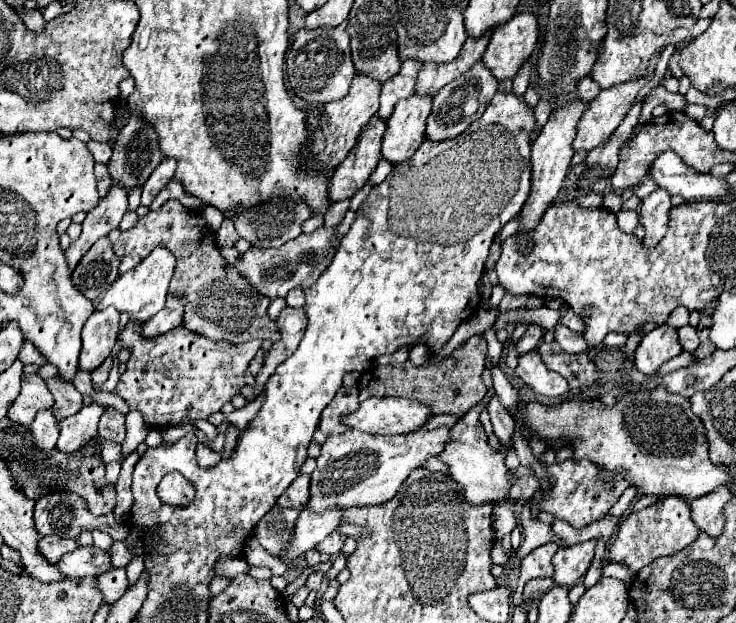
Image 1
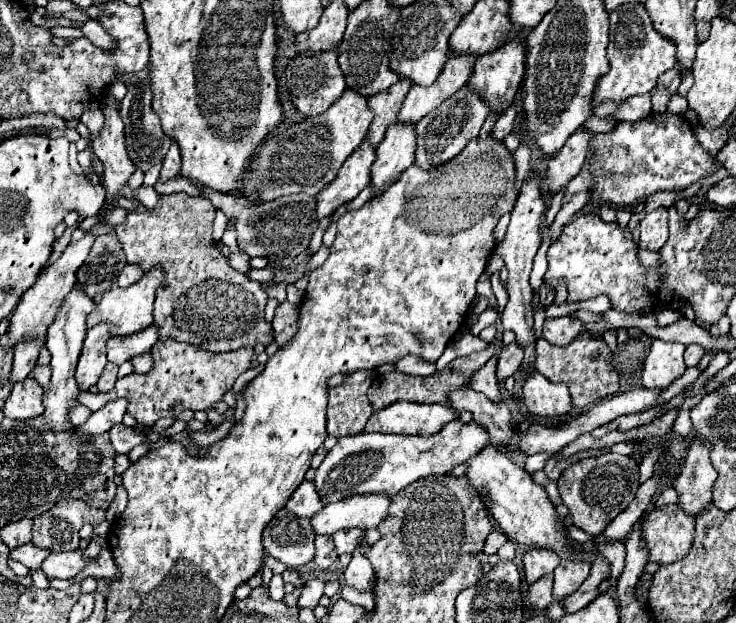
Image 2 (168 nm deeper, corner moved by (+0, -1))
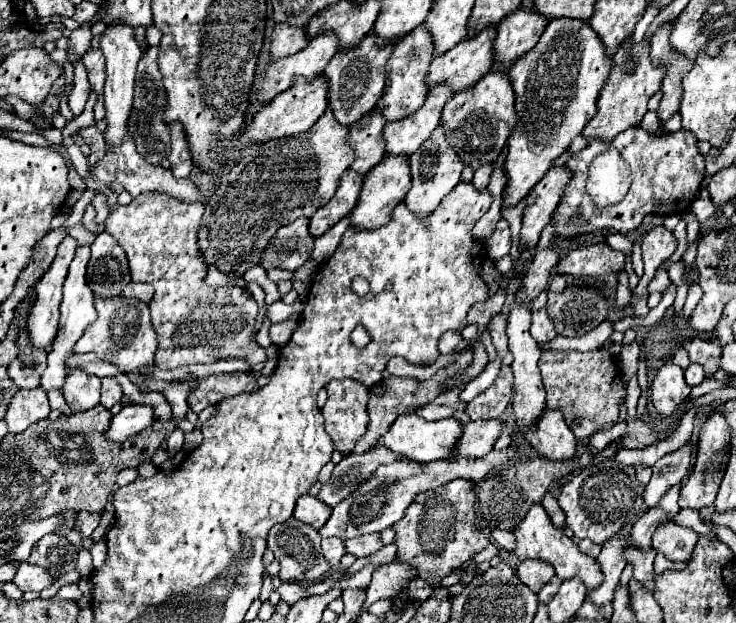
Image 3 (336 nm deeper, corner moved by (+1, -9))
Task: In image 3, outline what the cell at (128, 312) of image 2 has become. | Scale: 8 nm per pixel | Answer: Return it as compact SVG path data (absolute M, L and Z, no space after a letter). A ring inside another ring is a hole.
M127 297L95 299L95 309L97 309L97 319L91 325L87 325L83 337L75 343L73 353L95 353L99 359L117 365L119 371L125 375L139 371L147 365L153 365L157 337L151 325L149 307L145 303Z

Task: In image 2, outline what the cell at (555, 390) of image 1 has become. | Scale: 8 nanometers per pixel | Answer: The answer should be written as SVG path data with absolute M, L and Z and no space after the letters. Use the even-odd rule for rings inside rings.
M530 369L530 375L524 381L522 387L524 401L530 413L542 415L542 417L562 417L570 413L572 401L566 385L548 381L542 373L536 369Z

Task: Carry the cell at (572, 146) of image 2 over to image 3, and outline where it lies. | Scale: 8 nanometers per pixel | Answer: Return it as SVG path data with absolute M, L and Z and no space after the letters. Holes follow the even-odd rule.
M553 167L527 195L527 205L523 211L523 223L519 233L519 251L537 247L543 227L551 221L555 207L569 183L571 173L565 167Z

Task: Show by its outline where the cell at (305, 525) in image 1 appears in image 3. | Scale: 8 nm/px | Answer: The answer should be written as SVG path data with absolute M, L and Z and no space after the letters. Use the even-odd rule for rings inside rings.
M507 447L503 451L491 451L489 455L481 459L471 459L471 457L457 457L455 461L431 461L431 463L415 463L415 461L393 461L391 465L381 465L375 471L375 477L371 481L365 481L351 493L351 497L345 497L339 501L339 505L333 507L333 513L325 527L319 529L321 537L339 537L339 539L351 539L351 537L361 537L367 533L379 533L393 523L397 523L403 515L405 509L413 503L413 499L419 493L425 493L429 489L437 489L457 477L479 481L483 479L491 467L507 463L509 459L515 457L519 449L517 447Z

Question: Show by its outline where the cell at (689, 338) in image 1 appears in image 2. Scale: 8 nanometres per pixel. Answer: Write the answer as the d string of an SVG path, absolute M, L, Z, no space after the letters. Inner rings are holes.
M696 343L686 345L684 359L686 359L686 365L688 365L688 367L694 367L694 365L700 361L702 355L704 355L704 349L700 349L700 345L696 345Z

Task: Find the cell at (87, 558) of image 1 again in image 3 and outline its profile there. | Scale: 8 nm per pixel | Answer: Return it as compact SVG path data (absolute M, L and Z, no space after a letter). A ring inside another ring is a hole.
M21 561L17 567L17 573L13 577L13 583L25 593L25 591L43 591L53 585L53 577L37 565L29 565L27 561Z

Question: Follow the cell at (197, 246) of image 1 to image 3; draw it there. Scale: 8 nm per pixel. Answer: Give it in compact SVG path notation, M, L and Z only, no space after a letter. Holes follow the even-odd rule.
M63 145L63 149L71 157L77 173L83 177L87 187L91 187L95 191L103 191L107 195L109 203L115 207L115 211L109 215L105 225L107 225L107 233L111 233L117 239L117 243L125 249L133 281L151 283L155 287L155 297L149 305L151 323L153 323L153 329L155 329L155 335L159 341L157 353L155 353L155 365L159 369L175 369L181 365L213 363L219 359L231 358L245 359L249 365L263 363L267 359L265 349L261 349L257 345L253 332L259 307L255 303L255 299L251 297L251 293L241 287L213 289L203 283L203 277L207 275L207 265L203 263L201 253L197 249L197 231L199 231L201 217L203 217L203 203L201 201L185 203L175 197L167 197L163 193L143 193L143 195L135 197L127 207L121 207L117 203L117 193L109 185L99 183L91 175L87 175L89 161L79 151L79 145Z

